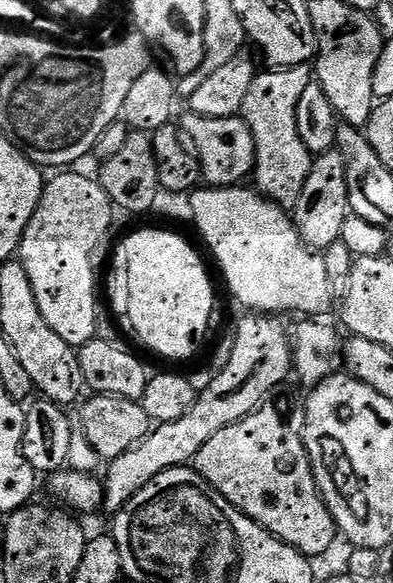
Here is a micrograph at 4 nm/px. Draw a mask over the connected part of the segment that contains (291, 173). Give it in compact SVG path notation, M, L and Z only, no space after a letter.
M306 64L293 68L266 68L263 74L262 71L255 73L252 88L248 88L240 111L256 144L253 185L259 194L283 208L293 208L298 203L312 165L310 149L304 140L300 140L300 128L296 128L296 104L300 104L300 95L311 81L312 70Z

